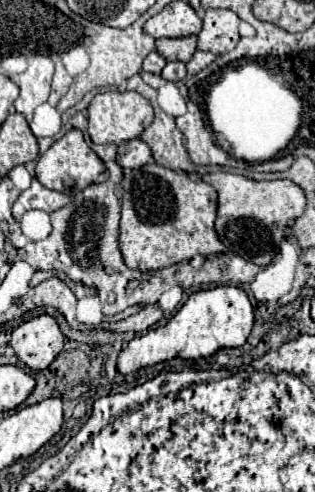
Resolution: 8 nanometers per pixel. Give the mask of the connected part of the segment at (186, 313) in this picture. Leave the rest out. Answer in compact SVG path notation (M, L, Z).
M218 286L212 290L194 292L188 302L170 318L166 326L136 334L118 356L118 372L130 374L146 366L170 358L200 358L210 356L220 348L238 348L246 342L254 324L254 310L248 294L236 286Z

